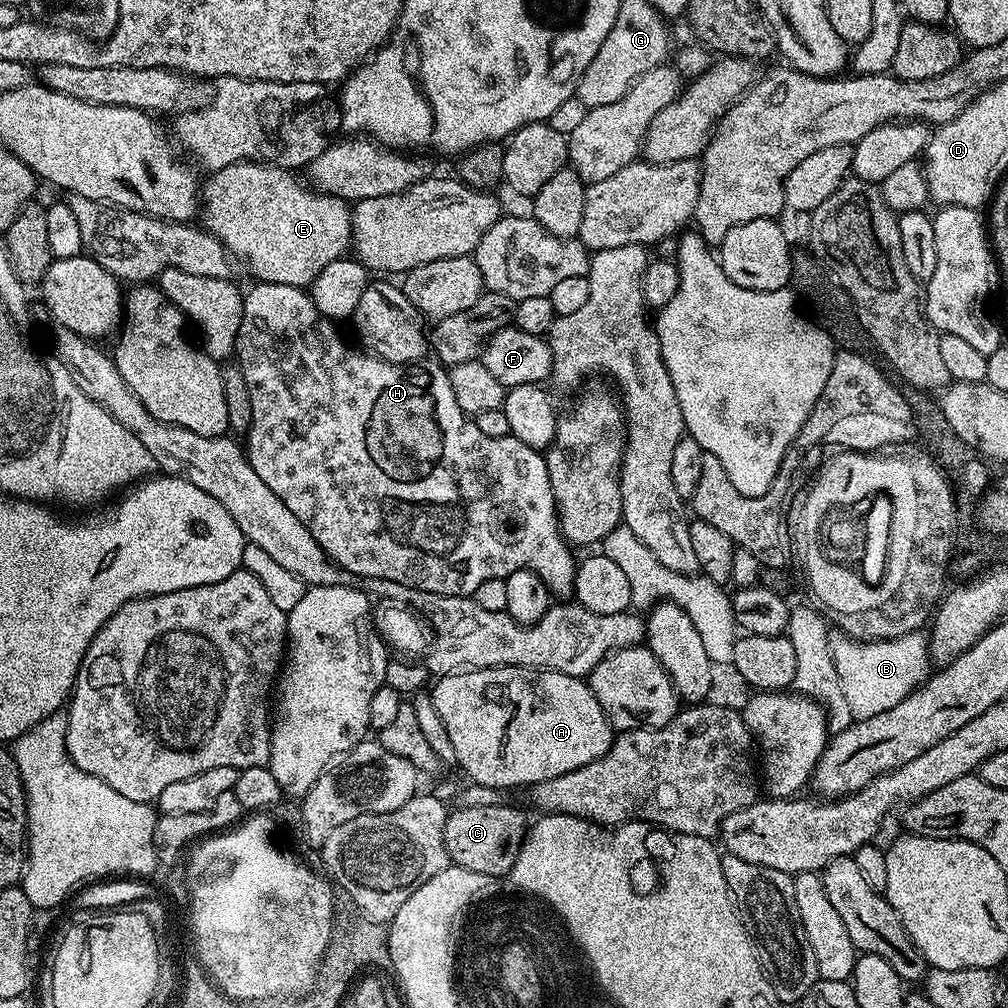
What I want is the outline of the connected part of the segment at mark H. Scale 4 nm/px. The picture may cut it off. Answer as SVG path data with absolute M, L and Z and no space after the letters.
M263 282L253 283L252 289L244 292L244 305L242 306L242 322L240 323L240 339L239 347L244 348L244 384L248 387L248 400L252 403L252 425L248 428L248 444L246 443L246 451L250 466L254 466L254 474L258 474L258 478L262 478L262 482L266 482L266 486L270 486L270 490L274 490L274 494L278 494L285 506L287 506L297 518L302 521L310 530L310 534L314 534L314 538L324 548L324 551L344 569L345 573L356 576L365 576L365 578L386 578L390 582L402 582L402 586L414 586L418 590L426 590L430 594L446 594L447 596L472 596L478 590L478 586L482 586L482 582L487 580L503 580L510 574L514 574L518 570L528 568L534 574L538 574L538 578L542 578L542 582L546 582L549 593L553 597L573 595L576 587L576 572L578 569L578 556L576 558L573 545L564 539L564 533L560 531L560 513L556 507L556 498L552 489L550 474L548 473L547 459L537 449L526 446L517 436L506 435L502 438L486 438L486 434L482 434L482 430L478 430L475 419L467 416L462 410L462 406L458 406L458 398L454 396L454 390L450 386L450 378L448 377L449 369L439 362L417 362L411 366L402 364L391 364L385 360L379 360L378 357L369 354L367 351L361 350L359 347L351 348L346 341L340 337L340 332L335 323L329 320L327 316L323 316L318 310L318 306L314 306L311 295L305 289L295 288L294 286L286 286L285 284L266 284Z

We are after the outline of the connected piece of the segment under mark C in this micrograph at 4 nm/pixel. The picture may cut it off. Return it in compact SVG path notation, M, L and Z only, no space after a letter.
M503 802L479 804L469 808L457 807L455 810L449 811L448 821L444 827L449 861L455 867L478 870L482 874L490 874L491 876L506 876L511 873L516 856L520 853L520 845L524 843L525 835L526 824L524 828L523 814L518 809L511 808L508 804L503 804Z

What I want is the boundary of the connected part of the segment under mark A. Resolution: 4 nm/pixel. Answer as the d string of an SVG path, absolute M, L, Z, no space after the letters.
M514 666L487 668L486 670L474 670L466 674L439 677L431 685L430 695L434 702L434 707L438 709L438 718L442 718L442 726L446 726L446 734L450 734L450 742L454 742L454 754L456 755L458 768L461 768L469 776L467 779L471 783L481 784L487 788L497 790L520 788L523 784L531 786L540 782L546 782L552 778L558 778L562 774L570 774L572 770L578 770L582 766L602 758L602 754L606 754L606 750L614 739L614 729L608 722L608 715L602 710L598 698L594 698L592 687L589 686L587 679L571 676L570 674L534 668L515 668Z

